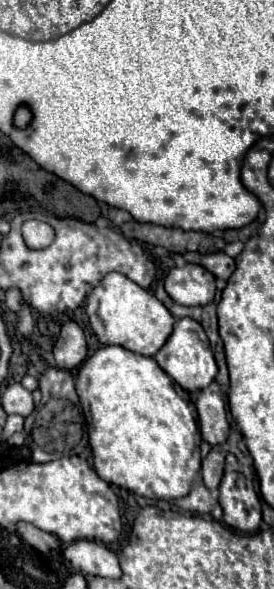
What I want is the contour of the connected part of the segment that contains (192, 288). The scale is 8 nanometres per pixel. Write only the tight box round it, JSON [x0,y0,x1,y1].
[164,265,216,307]

